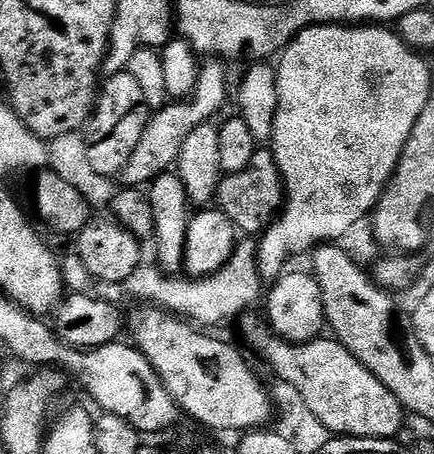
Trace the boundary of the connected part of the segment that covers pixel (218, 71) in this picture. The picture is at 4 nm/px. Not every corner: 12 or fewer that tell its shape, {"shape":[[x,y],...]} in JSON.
{"shape":[[201,65],[197,89],[150,116],[122,167],[125,187],[145,187],[177,164],[195,127],[230,100],[226,66]]}

